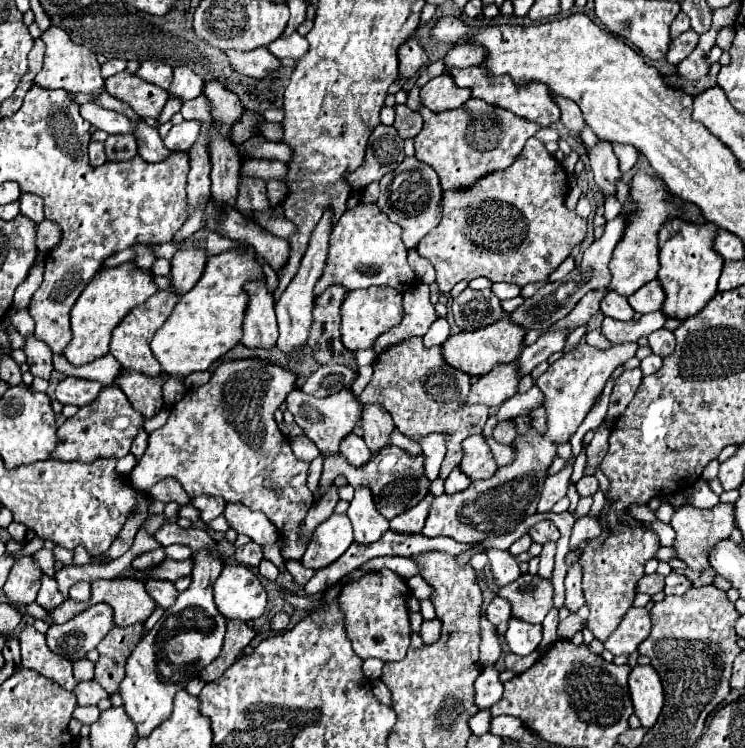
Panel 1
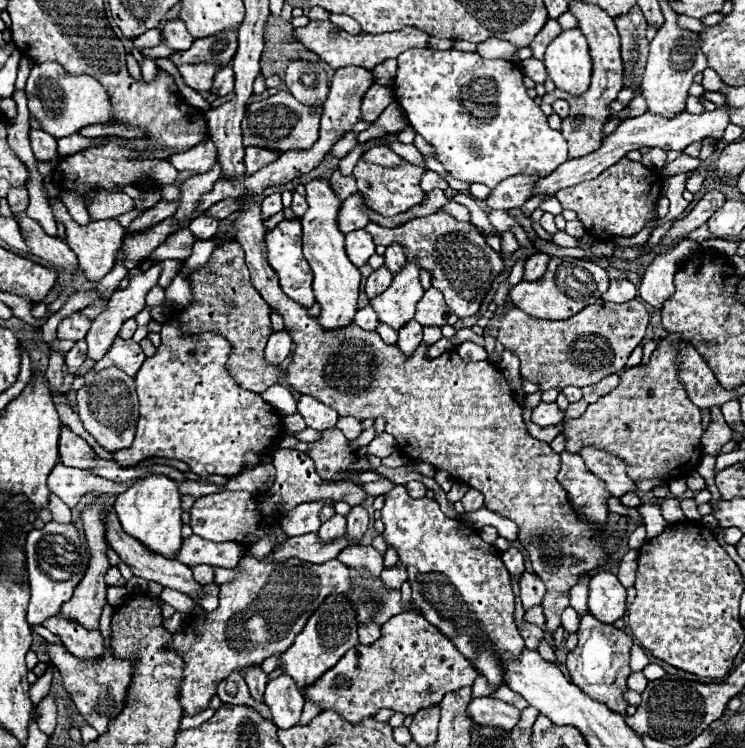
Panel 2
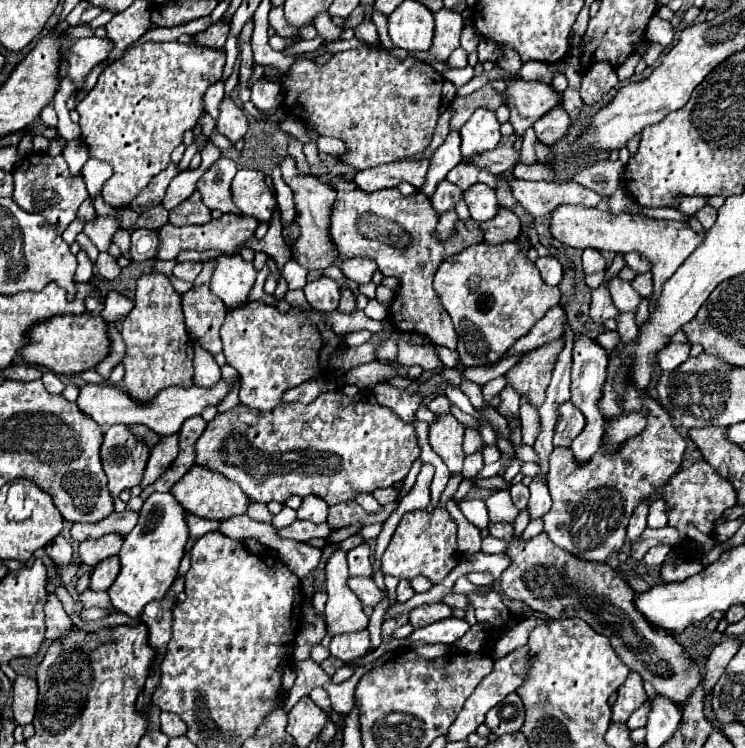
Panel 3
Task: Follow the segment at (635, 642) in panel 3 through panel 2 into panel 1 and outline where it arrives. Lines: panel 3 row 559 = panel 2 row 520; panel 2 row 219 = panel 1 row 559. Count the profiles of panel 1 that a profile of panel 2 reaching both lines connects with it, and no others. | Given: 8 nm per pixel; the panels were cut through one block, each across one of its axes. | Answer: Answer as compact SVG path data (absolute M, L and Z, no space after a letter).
M254 542L236 548L236 560L238 560L240 564L244 564L244 566L254 568L254 566L260 564L262 558L264 558L264 554L262 554L262 546L258 546L258 544L254 544Z

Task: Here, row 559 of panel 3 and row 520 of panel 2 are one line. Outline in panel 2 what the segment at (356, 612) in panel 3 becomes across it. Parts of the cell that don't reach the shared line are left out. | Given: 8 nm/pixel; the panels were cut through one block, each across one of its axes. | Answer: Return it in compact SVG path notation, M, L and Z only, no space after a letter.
M340 514L332 516L328 522L322 522L318 530L318 538L322 538L322 542L332 542L344 534L346 534L346 518Z

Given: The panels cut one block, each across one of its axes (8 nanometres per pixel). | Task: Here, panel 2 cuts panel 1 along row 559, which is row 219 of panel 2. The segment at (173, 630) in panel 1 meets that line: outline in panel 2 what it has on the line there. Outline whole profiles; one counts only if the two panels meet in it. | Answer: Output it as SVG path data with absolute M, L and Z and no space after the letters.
M198 216L190 222L188 230L192 232L192 236L196 240L210 240L216 232L218 232L218 220L216 218L208 218L208 216Z

